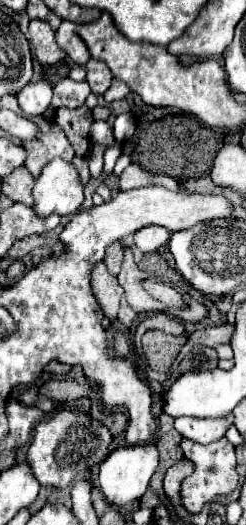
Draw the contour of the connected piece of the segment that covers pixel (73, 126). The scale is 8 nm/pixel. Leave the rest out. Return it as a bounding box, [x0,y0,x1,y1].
[55,107,93,155]

